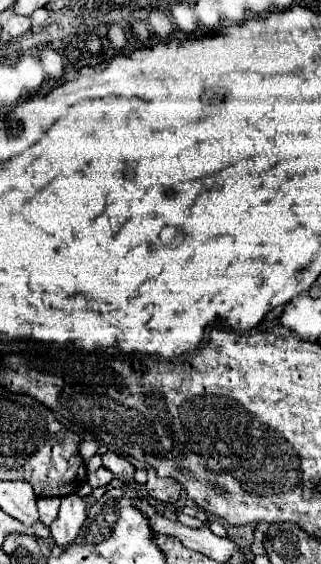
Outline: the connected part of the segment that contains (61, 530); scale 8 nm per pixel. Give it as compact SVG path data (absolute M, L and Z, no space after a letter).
M67 495L61 499L61 509L57 519L49 525L51 535L53 535L53 543L59 547L69 547L75 537L81 531L81 525L85 521L85 501L81 497Z

